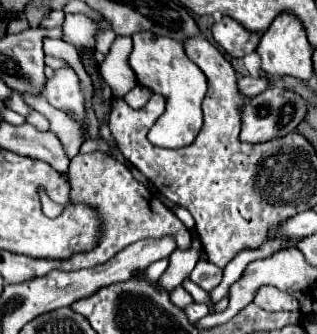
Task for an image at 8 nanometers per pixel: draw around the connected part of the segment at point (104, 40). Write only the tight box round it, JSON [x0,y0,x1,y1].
[95,27,115,55]

